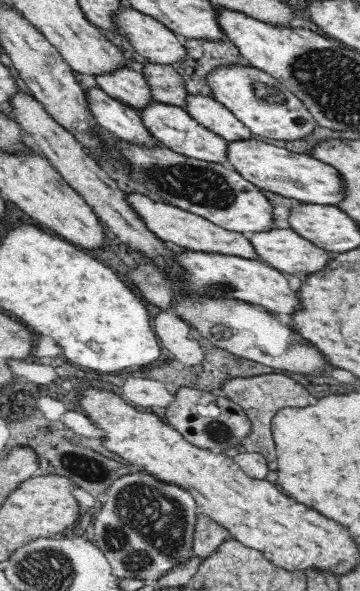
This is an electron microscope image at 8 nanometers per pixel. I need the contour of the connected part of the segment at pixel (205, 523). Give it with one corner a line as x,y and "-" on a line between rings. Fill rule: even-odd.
199,512
195,523
192,554
206,559
229,537
230,532
225,527

